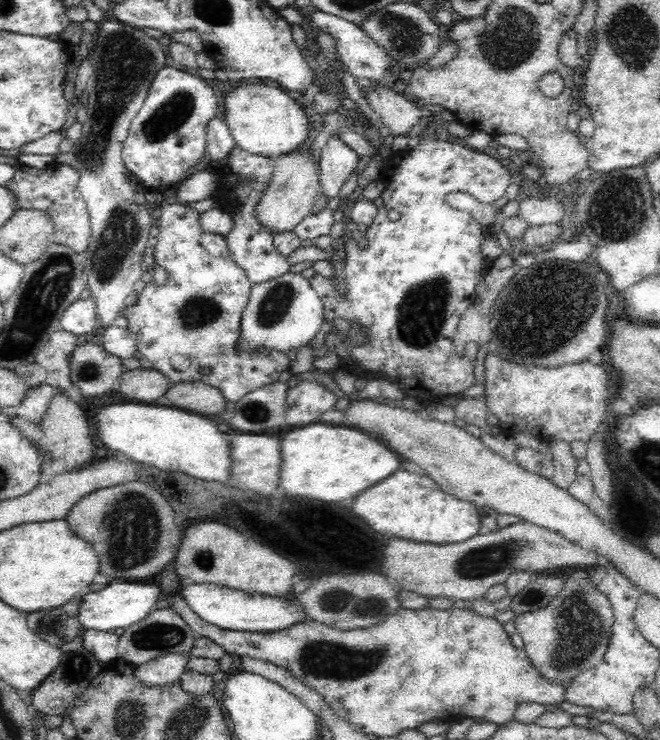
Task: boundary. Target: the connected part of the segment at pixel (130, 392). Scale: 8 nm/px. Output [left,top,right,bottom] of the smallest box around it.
[118,367,170,404]

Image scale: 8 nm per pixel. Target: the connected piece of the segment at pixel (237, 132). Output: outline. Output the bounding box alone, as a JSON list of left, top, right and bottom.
[224,83,311,160]

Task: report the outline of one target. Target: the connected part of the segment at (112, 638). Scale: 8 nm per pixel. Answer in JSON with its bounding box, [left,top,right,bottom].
[82,630,120,665]

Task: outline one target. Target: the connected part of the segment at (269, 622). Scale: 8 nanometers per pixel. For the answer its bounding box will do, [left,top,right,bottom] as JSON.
[179,582,308,632]

